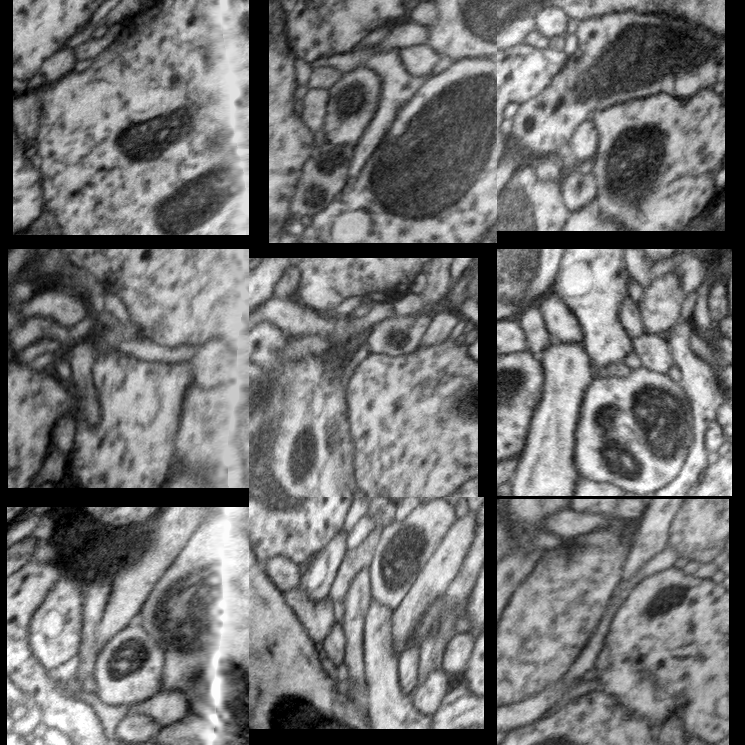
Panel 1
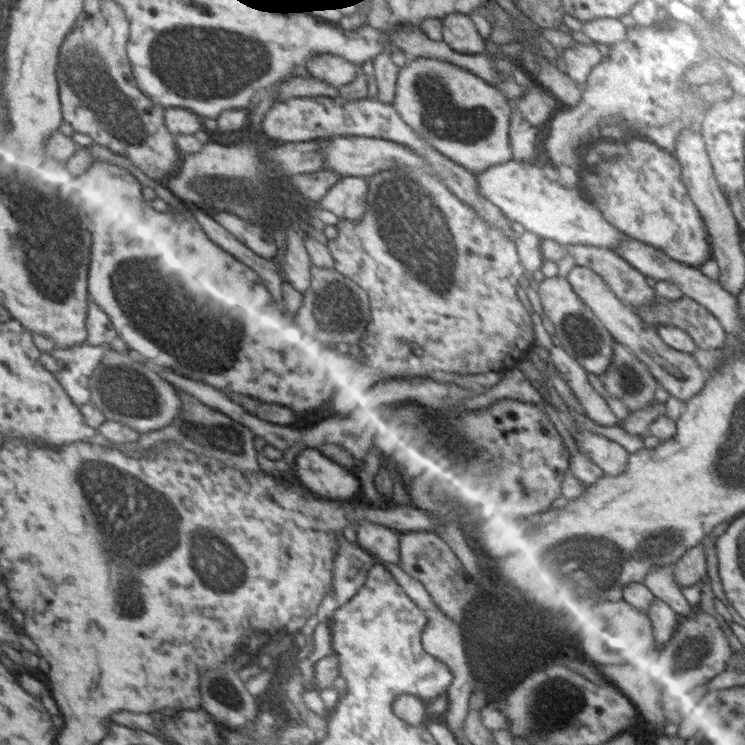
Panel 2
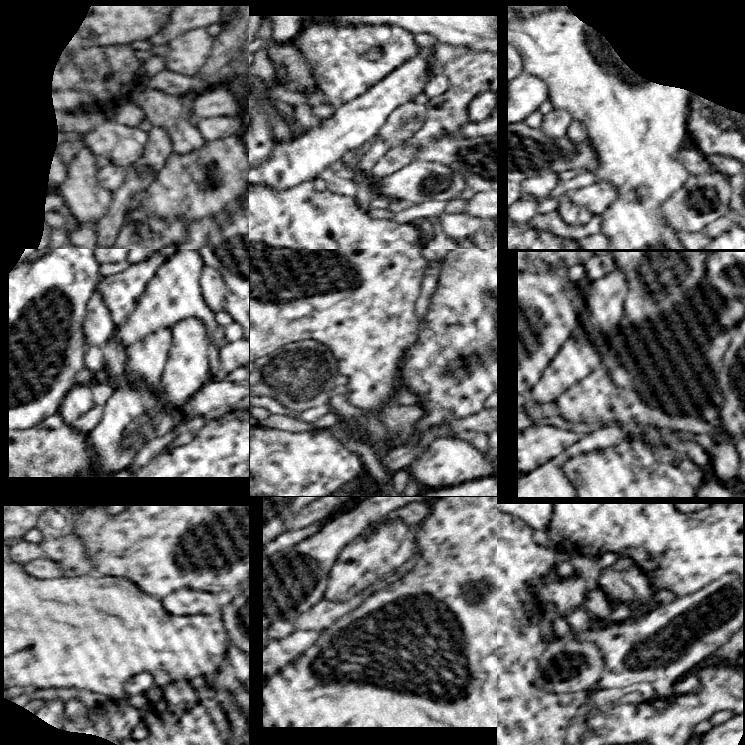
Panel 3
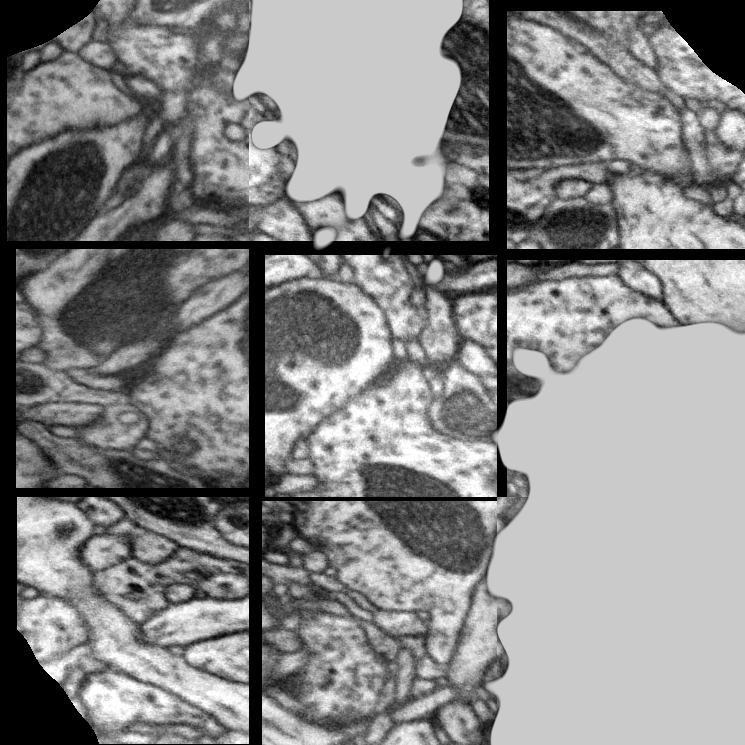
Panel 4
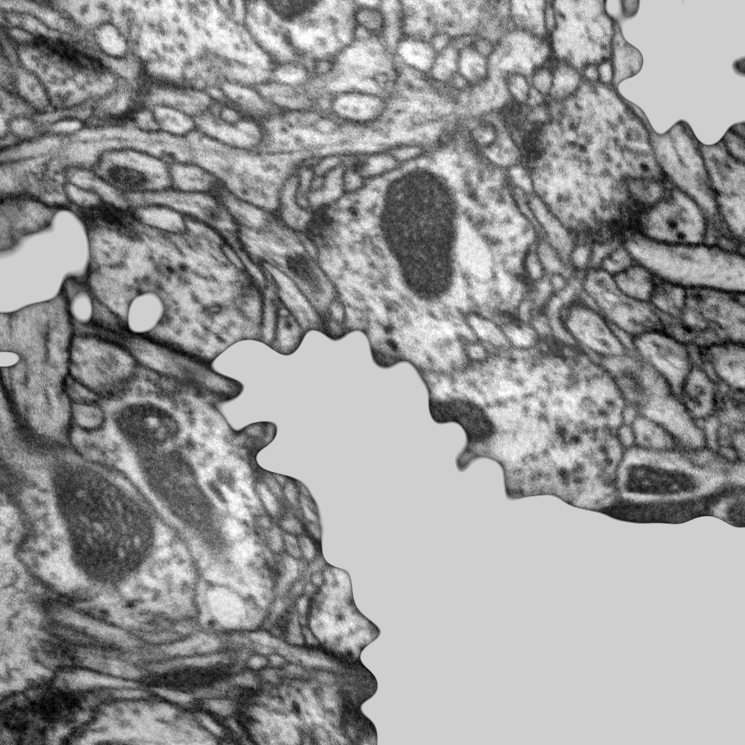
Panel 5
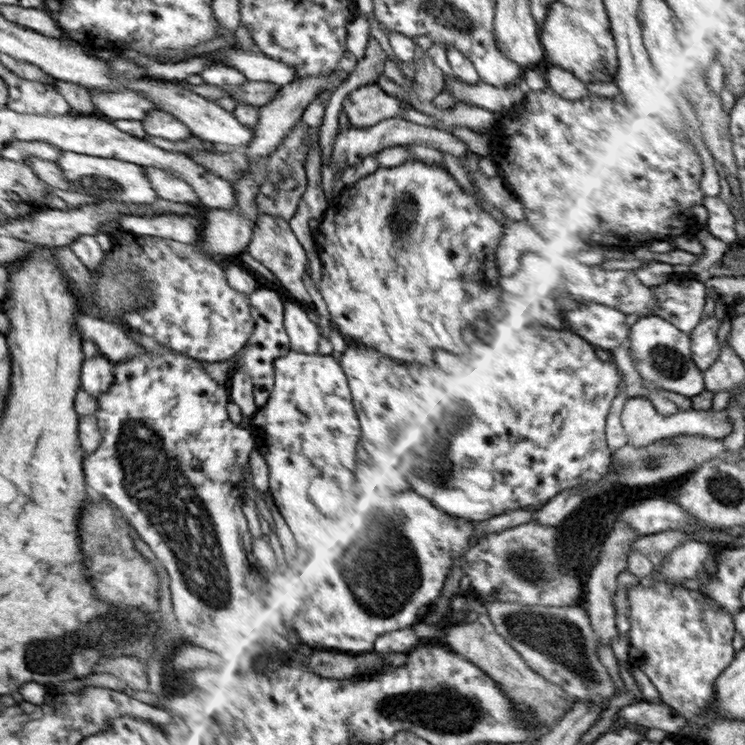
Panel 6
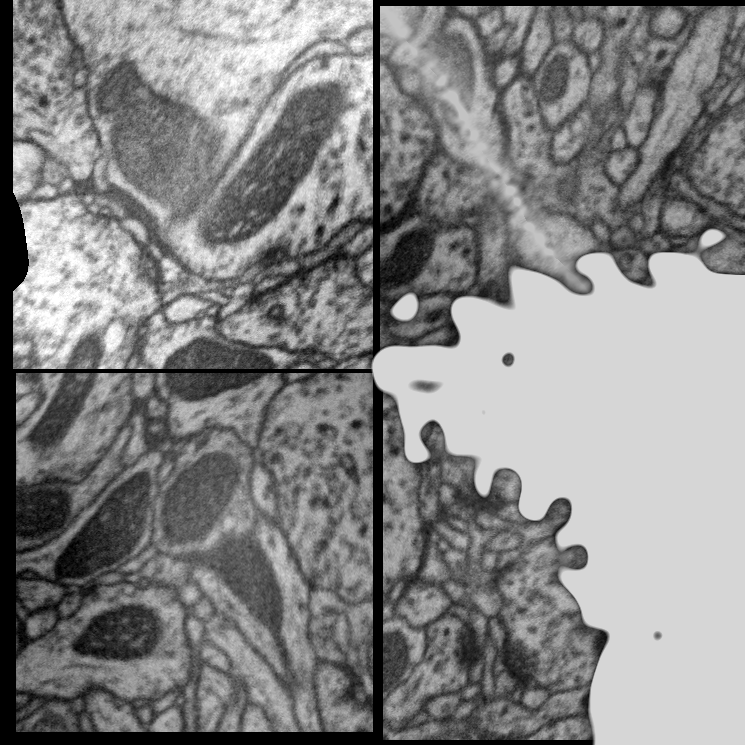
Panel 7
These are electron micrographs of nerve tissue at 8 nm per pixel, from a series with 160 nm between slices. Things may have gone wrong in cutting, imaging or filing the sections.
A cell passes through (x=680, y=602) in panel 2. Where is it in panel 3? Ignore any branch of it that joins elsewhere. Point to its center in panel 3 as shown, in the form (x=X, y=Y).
(x=703, y=200)

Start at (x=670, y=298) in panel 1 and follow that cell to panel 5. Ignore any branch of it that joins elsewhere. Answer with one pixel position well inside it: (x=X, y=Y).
(x=359, y=108)

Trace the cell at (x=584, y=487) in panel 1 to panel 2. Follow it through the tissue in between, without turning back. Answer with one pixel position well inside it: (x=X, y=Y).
(x=523, y=136)

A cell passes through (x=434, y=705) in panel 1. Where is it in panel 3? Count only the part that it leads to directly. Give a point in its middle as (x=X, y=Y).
(x=471, y=74)

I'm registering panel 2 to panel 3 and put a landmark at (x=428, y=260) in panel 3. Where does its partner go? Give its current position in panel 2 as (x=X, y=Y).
(x=490, y=366)

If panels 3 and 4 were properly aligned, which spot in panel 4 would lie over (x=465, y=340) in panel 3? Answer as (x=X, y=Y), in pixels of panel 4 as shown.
(x=306, y=354)

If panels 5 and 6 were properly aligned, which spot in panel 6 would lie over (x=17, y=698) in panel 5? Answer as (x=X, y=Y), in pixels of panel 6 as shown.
(x=15, y=702)

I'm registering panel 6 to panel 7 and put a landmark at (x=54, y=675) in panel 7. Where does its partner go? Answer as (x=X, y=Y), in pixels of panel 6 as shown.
(x=733, y=713)

